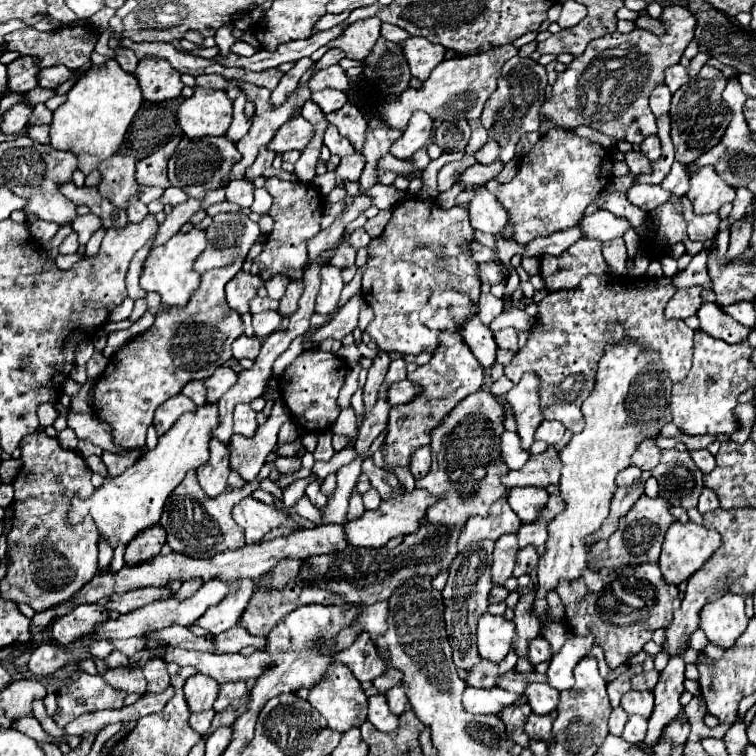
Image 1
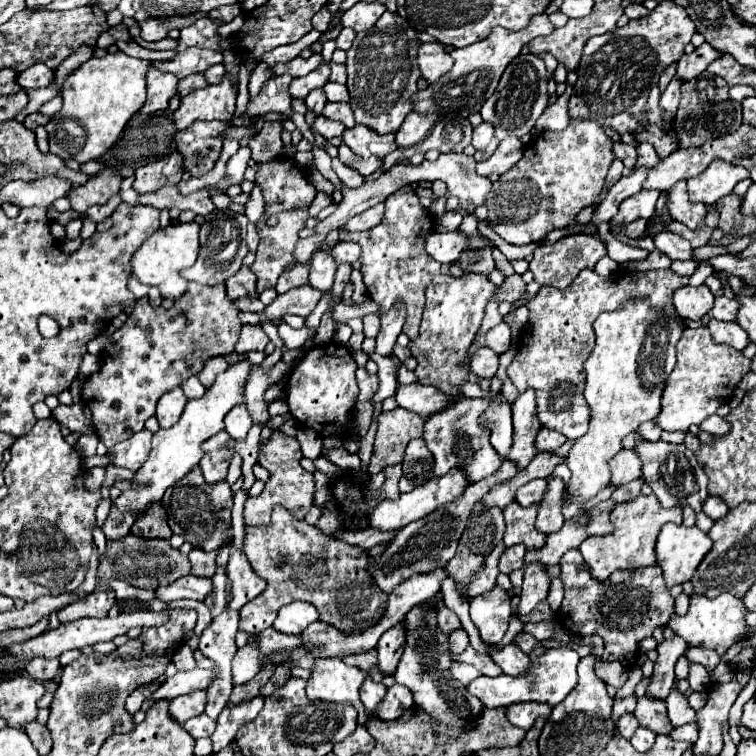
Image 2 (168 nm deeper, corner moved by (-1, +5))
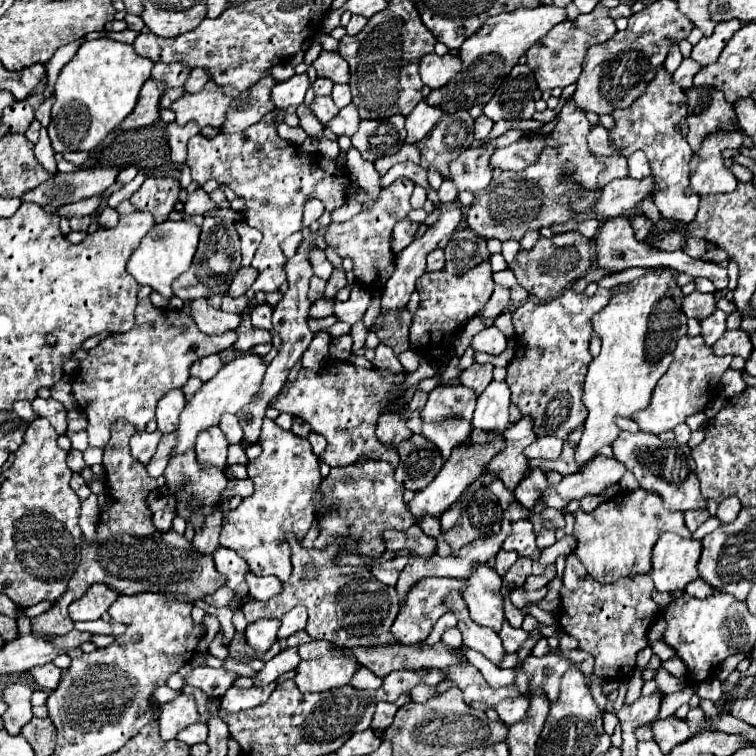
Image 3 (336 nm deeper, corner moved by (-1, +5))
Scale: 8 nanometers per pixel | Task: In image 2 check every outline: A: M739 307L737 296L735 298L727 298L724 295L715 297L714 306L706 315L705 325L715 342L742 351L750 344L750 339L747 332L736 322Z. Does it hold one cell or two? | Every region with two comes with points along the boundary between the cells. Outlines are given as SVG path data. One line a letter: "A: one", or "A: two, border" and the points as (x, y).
A: two, border (707, 319), (714, 317), (719, 320), (735, 321)

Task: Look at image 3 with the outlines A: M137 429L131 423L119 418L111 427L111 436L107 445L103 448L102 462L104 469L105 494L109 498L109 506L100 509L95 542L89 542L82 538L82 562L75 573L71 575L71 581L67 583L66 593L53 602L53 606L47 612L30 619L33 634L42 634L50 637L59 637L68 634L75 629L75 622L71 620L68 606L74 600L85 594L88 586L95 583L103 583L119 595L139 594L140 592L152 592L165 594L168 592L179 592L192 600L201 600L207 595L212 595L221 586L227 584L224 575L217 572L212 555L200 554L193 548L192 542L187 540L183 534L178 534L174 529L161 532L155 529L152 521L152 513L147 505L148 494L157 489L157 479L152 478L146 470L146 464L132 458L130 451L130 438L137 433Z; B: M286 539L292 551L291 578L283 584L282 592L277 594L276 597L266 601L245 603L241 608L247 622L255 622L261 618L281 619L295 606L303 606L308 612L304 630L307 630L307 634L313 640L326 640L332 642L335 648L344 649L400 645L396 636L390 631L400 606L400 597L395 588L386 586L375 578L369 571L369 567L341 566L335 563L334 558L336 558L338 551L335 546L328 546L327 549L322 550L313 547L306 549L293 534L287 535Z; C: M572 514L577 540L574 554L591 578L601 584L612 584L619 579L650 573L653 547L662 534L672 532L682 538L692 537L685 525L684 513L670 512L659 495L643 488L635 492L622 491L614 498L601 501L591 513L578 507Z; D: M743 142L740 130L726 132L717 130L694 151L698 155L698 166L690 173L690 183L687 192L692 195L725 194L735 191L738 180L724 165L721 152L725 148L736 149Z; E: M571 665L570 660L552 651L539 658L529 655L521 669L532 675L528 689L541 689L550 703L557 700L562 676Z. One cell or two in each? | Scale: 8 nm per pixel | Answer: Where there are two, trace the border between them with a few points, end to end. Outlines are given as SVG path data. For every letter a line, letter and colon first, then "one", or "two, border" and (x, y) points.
A: one
B: one
C: one
D: one
E: one

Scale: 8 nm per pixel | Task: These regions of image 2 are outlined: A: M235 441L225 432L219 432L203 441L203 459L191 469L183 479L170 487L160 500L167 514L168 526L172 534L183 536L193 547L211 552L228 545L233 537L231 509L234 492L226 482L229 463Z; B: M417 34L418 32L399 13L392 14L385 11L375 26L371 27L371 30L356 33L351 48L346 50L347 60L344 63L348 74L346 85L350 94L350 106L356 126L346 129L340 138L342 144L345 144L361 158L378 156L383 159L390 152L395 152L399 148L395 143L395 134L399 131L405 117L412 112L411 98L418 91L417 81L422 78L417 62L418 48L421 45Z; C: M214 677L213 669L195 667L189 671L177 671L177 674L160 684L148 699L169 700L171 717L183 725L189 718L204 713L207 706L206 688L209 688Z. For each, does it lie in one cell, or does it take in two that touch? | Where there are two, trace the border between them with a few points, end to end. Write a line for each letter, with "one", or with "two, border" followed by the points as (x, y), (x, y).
A: two, border (198, 464), (203, 478), (208, 483), (225, 481)
B: two, border (356, 125), (366, 125), (379, 134), (394, 134)
C: two, border (205, 689), (194, 689), (188, 693), (178, 695), (170, 701)

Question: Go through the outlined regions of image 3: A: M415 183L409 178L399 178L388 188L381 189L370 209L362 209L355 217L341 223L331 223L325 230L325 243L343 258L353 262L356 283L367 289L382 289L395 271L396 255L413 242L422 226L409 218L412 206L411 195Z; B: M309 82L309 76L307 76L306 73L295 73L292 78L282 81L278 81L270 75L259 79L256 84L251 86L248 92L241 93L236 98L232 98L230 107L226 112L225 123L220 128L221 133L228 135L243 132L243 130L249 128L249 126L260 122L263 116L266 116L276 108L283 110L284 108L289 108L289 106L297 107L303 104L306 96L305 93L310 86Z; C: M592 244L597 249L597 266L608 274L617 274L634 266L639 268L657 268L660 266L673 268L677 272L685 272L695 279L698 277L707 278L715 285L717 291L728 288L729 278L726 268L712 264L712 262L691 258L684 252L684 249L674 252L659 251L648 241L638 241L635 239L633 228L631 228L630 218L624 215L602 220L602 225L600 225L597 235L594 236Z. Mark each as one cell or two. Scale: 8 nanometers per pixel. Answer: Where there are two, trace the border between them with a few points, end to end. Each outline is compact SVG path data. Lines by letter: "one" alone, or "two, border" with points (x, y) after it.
A: two, border (408, 217), (400, 220), (391, 232), (390, 249), (395, 255)
B: two, border (277, 80), (270, 90), (270, 100), (275, 108)
C: one

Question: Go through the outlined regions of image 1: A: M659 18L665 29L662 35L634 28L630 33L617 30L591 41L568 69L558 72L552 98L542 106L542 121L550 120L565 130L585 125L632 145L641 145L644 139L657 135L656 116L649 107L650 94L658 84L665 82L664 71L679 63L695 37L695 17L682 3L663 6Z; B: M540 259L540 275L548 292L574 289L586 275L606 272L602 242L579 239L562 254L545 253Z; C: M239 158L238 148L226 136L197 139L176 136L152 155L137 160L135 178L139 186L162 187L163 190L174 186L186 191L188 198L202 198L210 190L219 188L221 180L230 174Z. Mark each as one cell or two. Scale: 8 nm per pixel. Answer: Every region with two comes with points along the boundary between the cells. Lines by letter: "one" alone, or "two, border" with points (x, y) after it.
A: one
B: one
C: two, border (181, 137), (166, 166), (166, 174), (171, 185)

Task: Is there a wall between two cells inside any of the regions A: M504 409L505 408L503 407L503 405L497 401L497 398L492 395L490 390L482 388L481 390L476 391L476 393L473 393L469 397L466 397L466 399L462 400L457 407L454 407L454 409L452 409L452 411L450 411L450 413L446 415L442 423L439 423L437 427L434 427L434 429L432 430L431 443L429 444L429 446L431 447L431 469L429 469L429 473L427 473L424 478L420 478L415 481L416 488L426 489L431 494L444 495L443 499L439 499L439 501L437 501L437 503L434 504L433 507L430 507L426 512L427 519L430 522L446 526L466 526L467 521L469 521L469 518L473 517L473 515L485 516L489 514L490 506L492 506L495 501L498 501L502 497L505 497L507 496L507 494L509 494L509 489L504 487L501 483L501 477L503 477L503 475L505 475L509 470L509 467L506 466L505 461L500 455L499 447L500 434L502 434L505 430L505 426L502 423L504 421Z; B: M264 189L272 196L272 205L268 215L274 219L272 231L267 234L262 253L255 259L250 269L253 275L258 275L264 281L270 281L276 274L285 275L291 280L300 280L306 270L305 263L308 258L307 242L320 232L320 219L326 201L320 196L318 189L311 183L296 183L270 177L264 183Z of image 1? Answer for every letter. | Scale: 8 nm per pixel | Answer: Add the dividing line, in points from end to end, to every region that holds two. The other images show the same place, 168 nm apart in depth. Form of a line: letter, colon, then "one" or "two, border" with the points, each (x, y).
A: one
B: one

